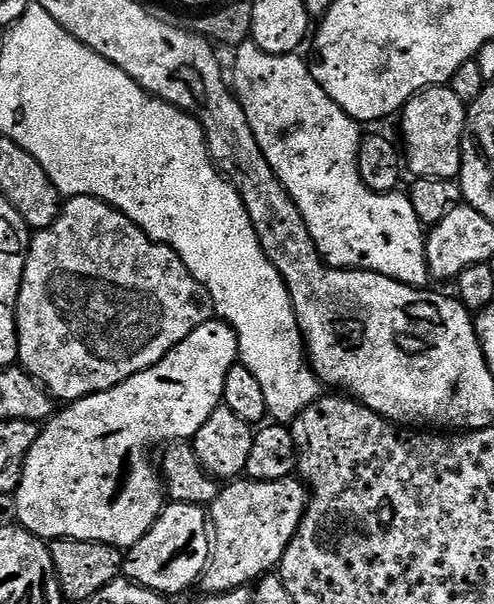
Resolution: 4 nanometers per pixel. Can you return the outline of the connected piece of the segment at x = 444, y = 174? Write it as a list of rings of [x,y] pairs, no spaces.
[[[450,86],[429,87],[404,105],[403,147],[405,167],[421,179],[455,181],[463,164],[463,133],[467,129],[468,104]]]

